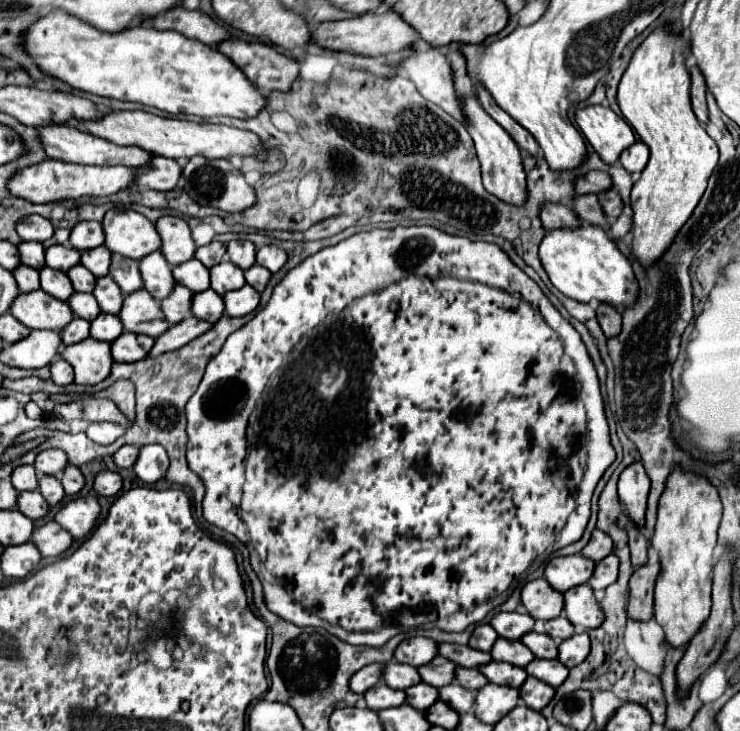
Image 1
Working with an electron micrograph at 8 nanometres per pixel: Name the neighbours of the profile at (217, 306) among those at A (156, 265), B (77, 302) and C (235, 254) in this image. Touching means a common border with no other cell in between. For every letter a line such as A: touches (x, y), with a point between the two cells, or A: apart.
A: apart
B: apart
C: apart

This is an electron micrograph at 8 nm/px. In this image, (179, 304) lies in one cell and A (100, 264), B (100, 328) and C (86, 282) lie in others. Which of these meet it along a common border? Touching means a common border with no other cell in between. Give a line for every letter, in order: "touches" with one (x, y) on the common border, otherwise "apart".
A: apart
B: apart
C: apart

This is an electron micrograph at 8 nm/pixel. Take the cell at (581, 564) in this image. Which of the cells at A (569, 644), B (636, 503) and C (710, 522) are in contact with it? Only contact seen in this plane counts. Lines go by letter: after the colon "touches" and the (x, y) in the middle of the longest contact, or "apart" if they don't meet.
A: apart
B: apart
C: apart

